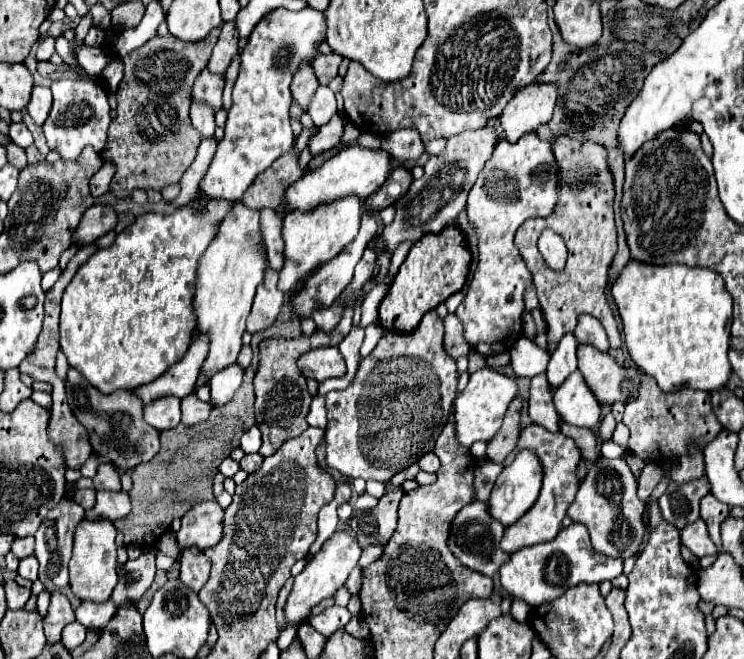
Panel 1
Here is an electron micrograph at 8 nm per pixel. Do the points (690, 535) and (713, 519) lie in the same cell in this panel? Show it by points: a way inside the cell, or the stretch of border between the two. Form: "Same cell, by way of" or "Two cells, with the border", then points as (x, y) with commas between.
Two cells, with the border (700, 517), (707, 523), (709, 534), (711, 535), (711, 538), (717, 543)

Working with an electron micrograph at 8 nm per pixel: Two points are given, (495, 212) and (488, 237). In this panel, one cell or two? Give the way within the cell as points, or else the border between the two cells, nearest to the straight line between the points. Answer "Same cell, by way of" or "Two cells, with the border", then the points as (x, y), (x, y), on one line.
Same cell, by way of (502, 224)

